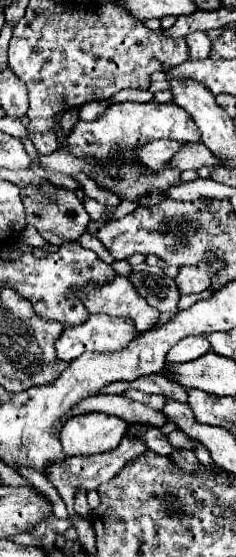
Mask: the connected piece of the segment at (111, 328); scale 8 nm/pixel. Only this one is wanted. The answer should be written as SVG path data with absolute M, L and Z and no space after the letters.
M90 315L90 319L78 327L66 327L62 337L56 343L56 353L62 361L74 361L86 351L118 351L126 347L138 331L134 329L134 321L128 317L110 317L110 315Z

